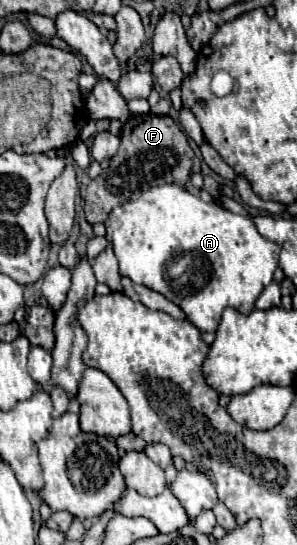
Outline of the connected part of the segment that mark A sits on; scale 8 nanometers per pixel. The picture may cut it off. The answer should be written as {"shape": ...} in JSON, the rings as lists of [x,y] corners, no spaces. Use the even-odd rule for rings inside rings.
{"shape":[[[176,183],[152,187],[136,201],[114,207],[104,225],[106,241],[112,245],[120,263],[120,275],[128,275],[134,283],[162,293],[166,299],[176,303],[186,313],[188,321],[200,331],[216,331],[226,307],[250,313],[254,309],[254,301],[264,289],[264,283],[268,285],[272,281],[278,267],[280,247],[264,239],[250,217],[236,215],[216,203],[204,203],[200,197]]]}

